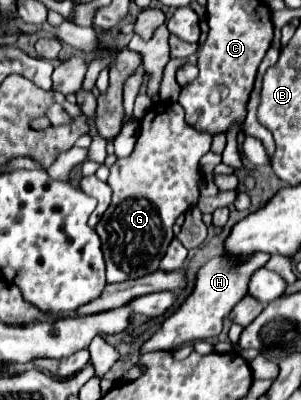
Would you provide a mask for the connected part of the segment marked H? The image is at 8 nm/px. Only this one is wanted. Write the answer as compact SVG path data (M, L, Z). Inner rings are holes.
M254 254L250 260L238 262L234 258L220 256L220 258L212 258L210 262L206 262L198 270L198 274L196 274L194 290L190 292L190 296L178 306L178 310L174 310L162 322L162 326L152 334L152 338L140 348L140 354L156 352L156 350L174 350L176 346L182 346L184 342L192 342L192 340L212 340L212 338L216 338L220 334L220 330L222 330L224 316L248 292L250 276L254 274L256 268L264 266L268 258L270 258L268 254Z

